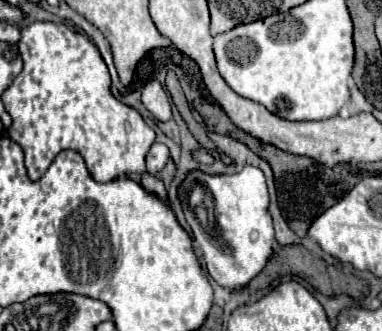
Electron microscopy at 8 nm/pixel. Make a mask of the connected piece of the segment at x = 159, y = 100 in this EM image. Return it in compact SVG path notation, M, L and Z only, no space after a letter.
M152 80L144 86L142 92L142 104L150 110L150 114L160 120L160 122L168 122L172 118L170 112L170 102L168 102L168 94L164 90L164 86L158 80Z

